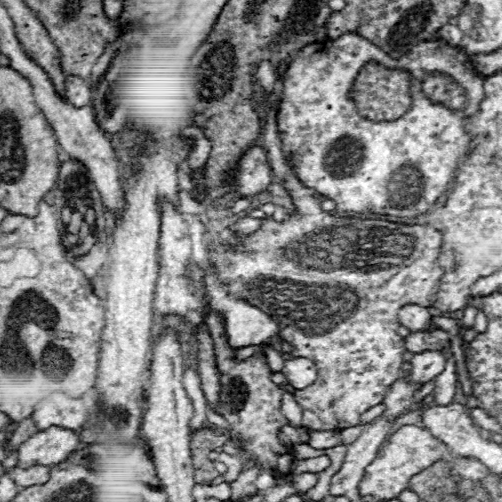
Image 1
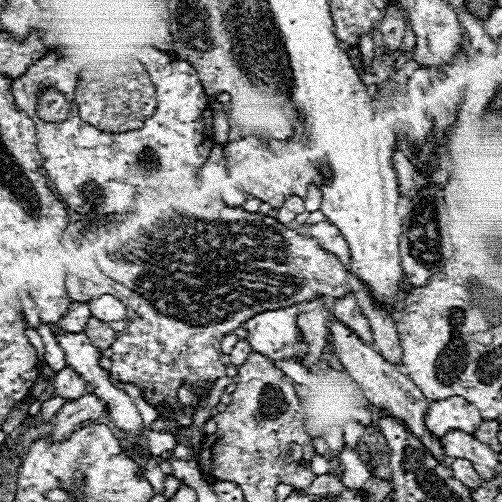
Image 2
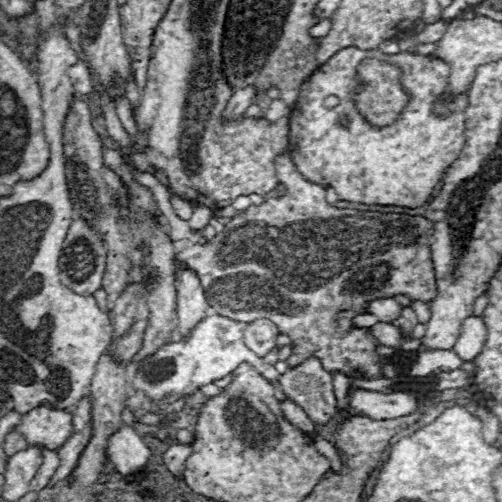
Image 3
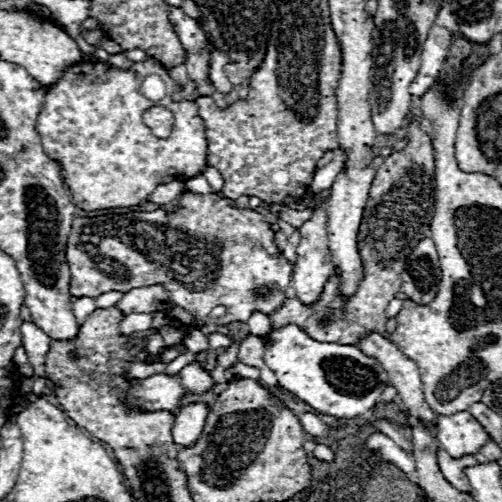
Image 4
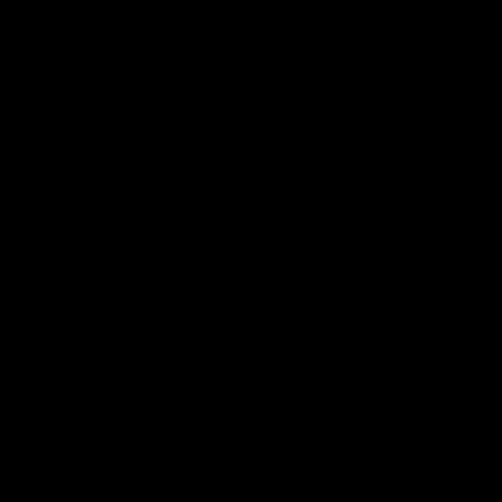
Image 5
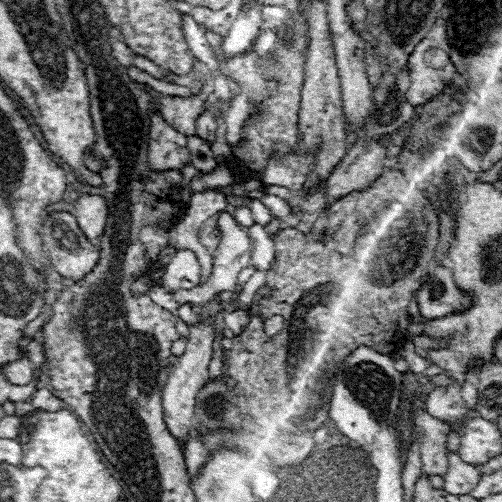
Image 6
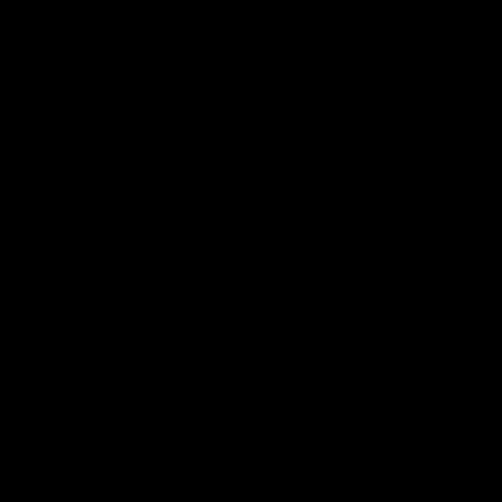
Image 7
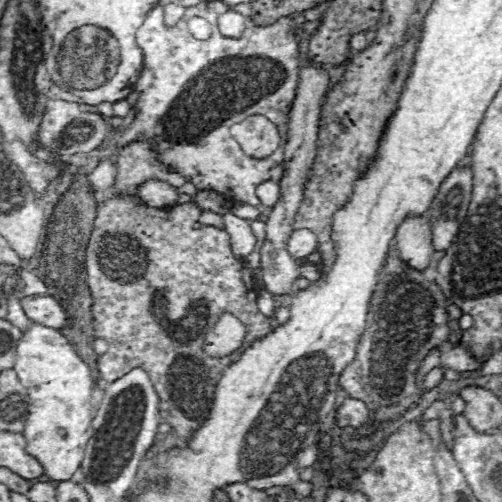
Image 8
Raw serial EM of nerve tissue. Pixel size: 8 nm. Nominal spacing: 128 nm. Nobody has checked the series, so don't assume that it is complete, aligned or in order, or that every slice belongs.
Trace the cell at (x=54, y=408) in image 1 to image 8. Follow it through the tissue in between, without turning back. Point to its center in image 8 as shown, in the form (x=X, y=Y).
(x=7, y=449)

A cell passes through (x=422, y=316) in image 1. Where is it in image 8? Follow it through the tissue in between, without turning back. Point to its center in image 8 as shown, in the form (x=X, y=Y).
(x=300, y=243)

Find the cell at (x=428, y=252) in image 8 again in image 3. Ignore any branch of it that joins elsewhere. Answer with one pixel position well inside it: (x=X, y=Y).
(x=399, y=165)

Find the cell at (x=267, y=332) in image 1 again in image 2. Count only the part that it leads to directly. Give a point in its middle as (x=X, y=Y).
(x=275, y=334)

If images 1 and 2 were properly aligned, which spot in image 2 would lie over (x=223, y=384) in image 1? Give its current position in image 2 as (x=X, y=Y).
(x=283, y=382)

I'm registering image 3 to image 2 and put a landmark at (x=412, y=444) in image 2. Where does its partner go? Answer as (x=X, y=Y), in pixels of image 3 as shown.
(x=94, y=446)

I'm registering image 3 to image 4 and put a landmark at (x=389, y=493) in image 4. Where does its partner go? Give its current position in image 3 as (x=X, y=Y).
(x=112, y=493)

